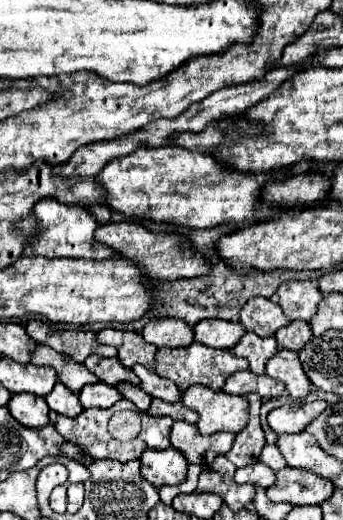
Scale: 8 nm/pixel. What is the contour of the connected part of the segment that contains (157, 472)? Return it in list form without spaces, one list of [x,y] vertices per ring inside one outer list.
[[[175,448],[167,450],[145,450],[141,460],[141,474],[147,478],[153,486],[163,486],[163,484],[181,484],[187,474],[187,460],[181,452]]]

